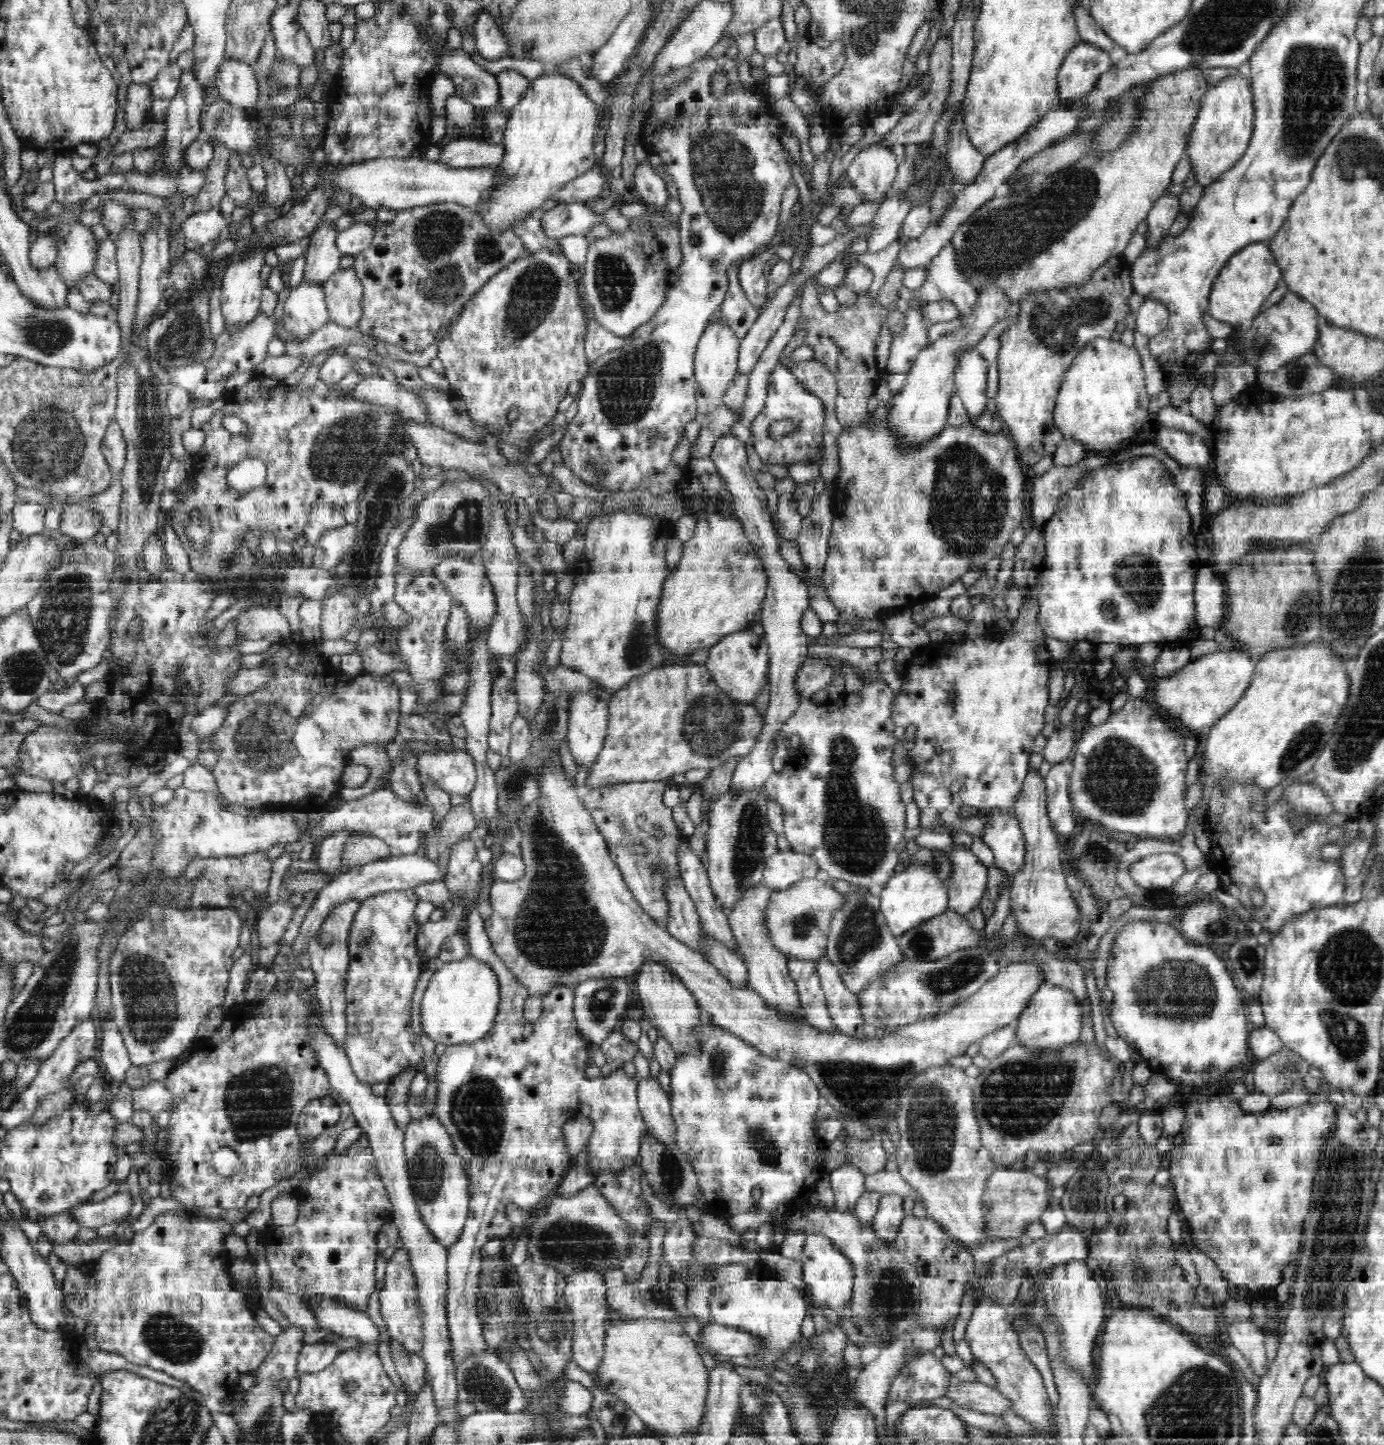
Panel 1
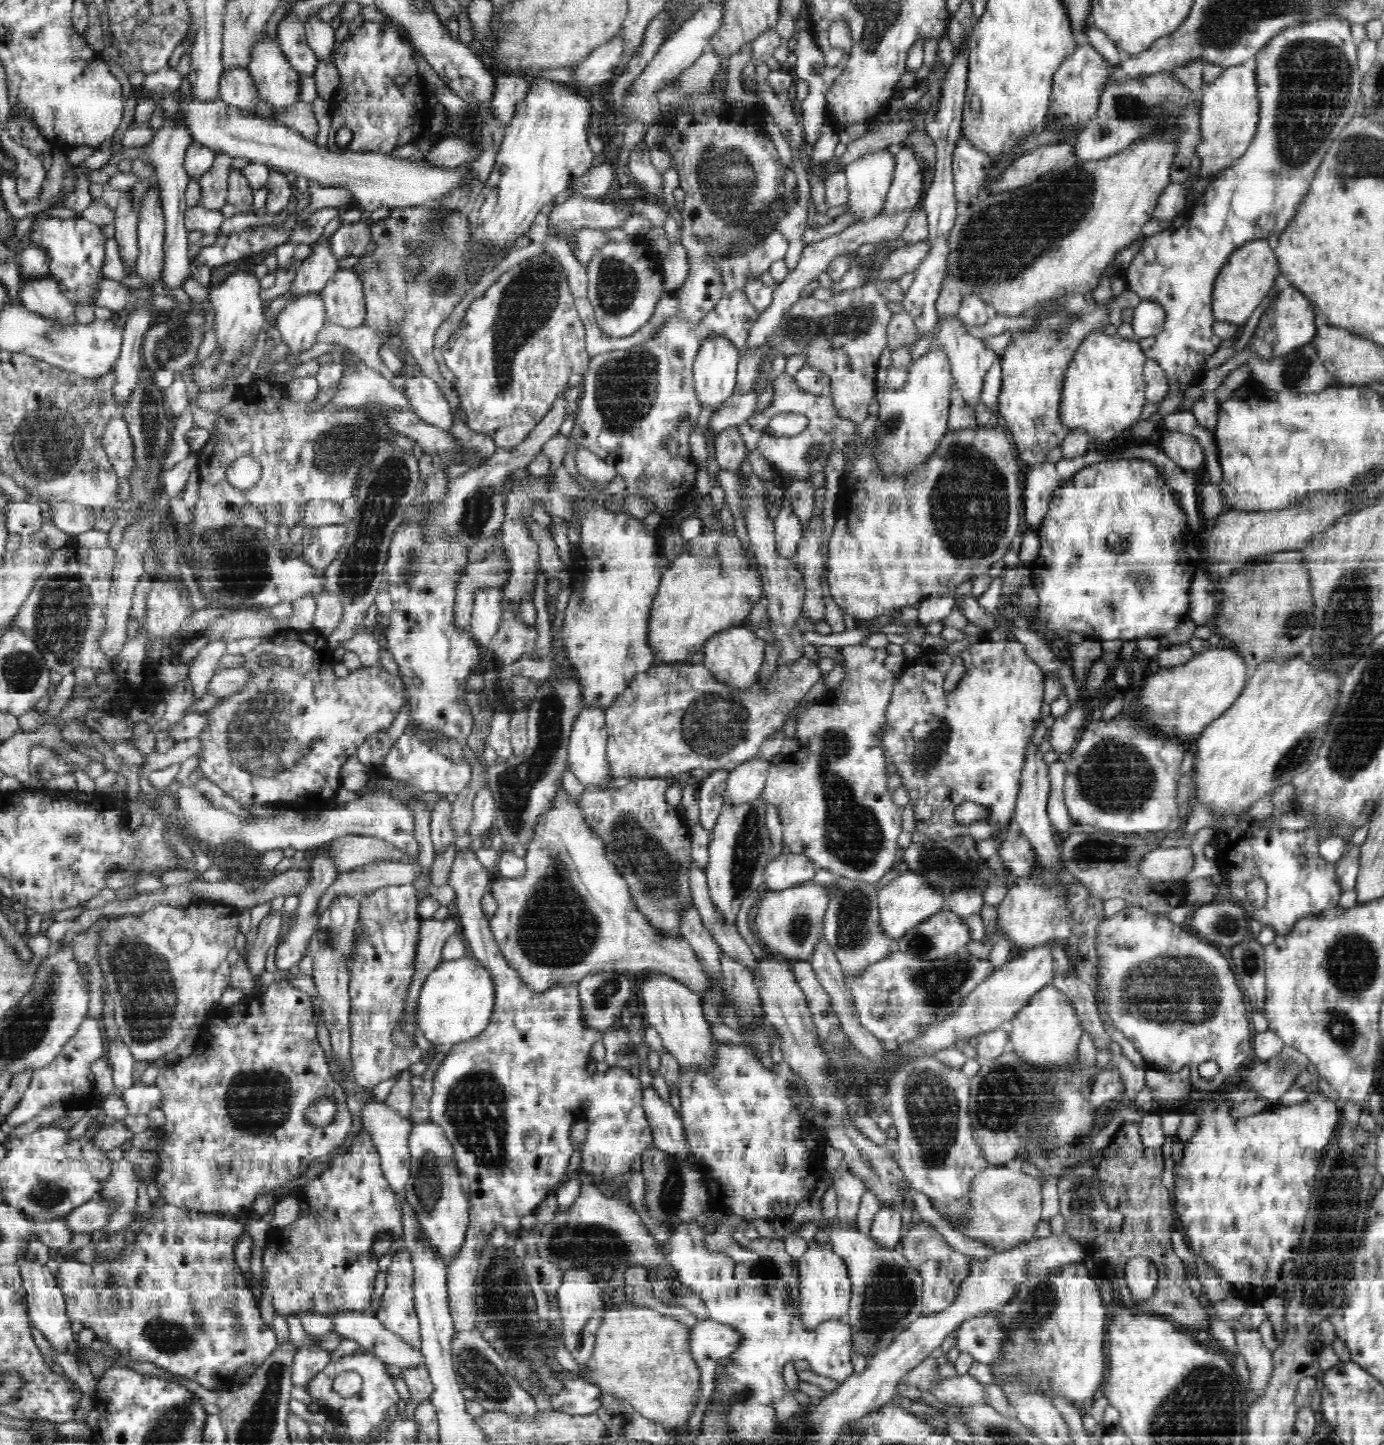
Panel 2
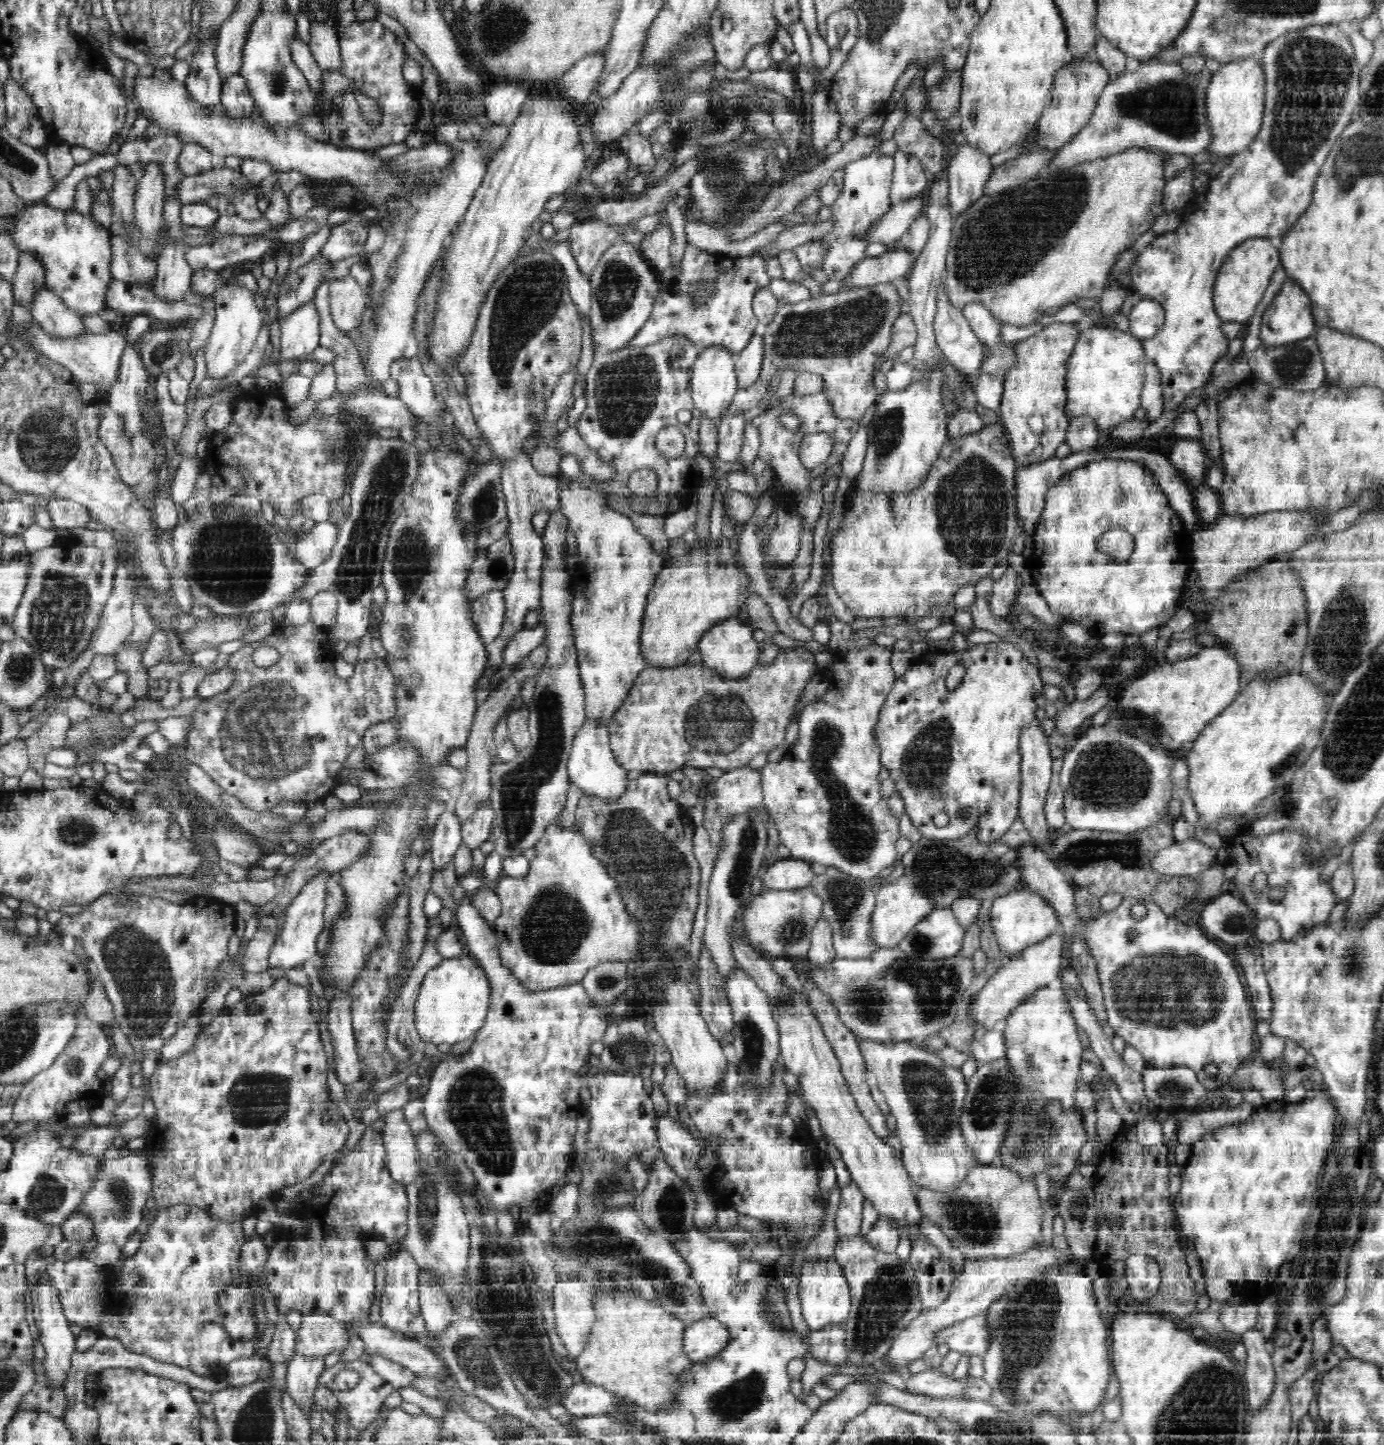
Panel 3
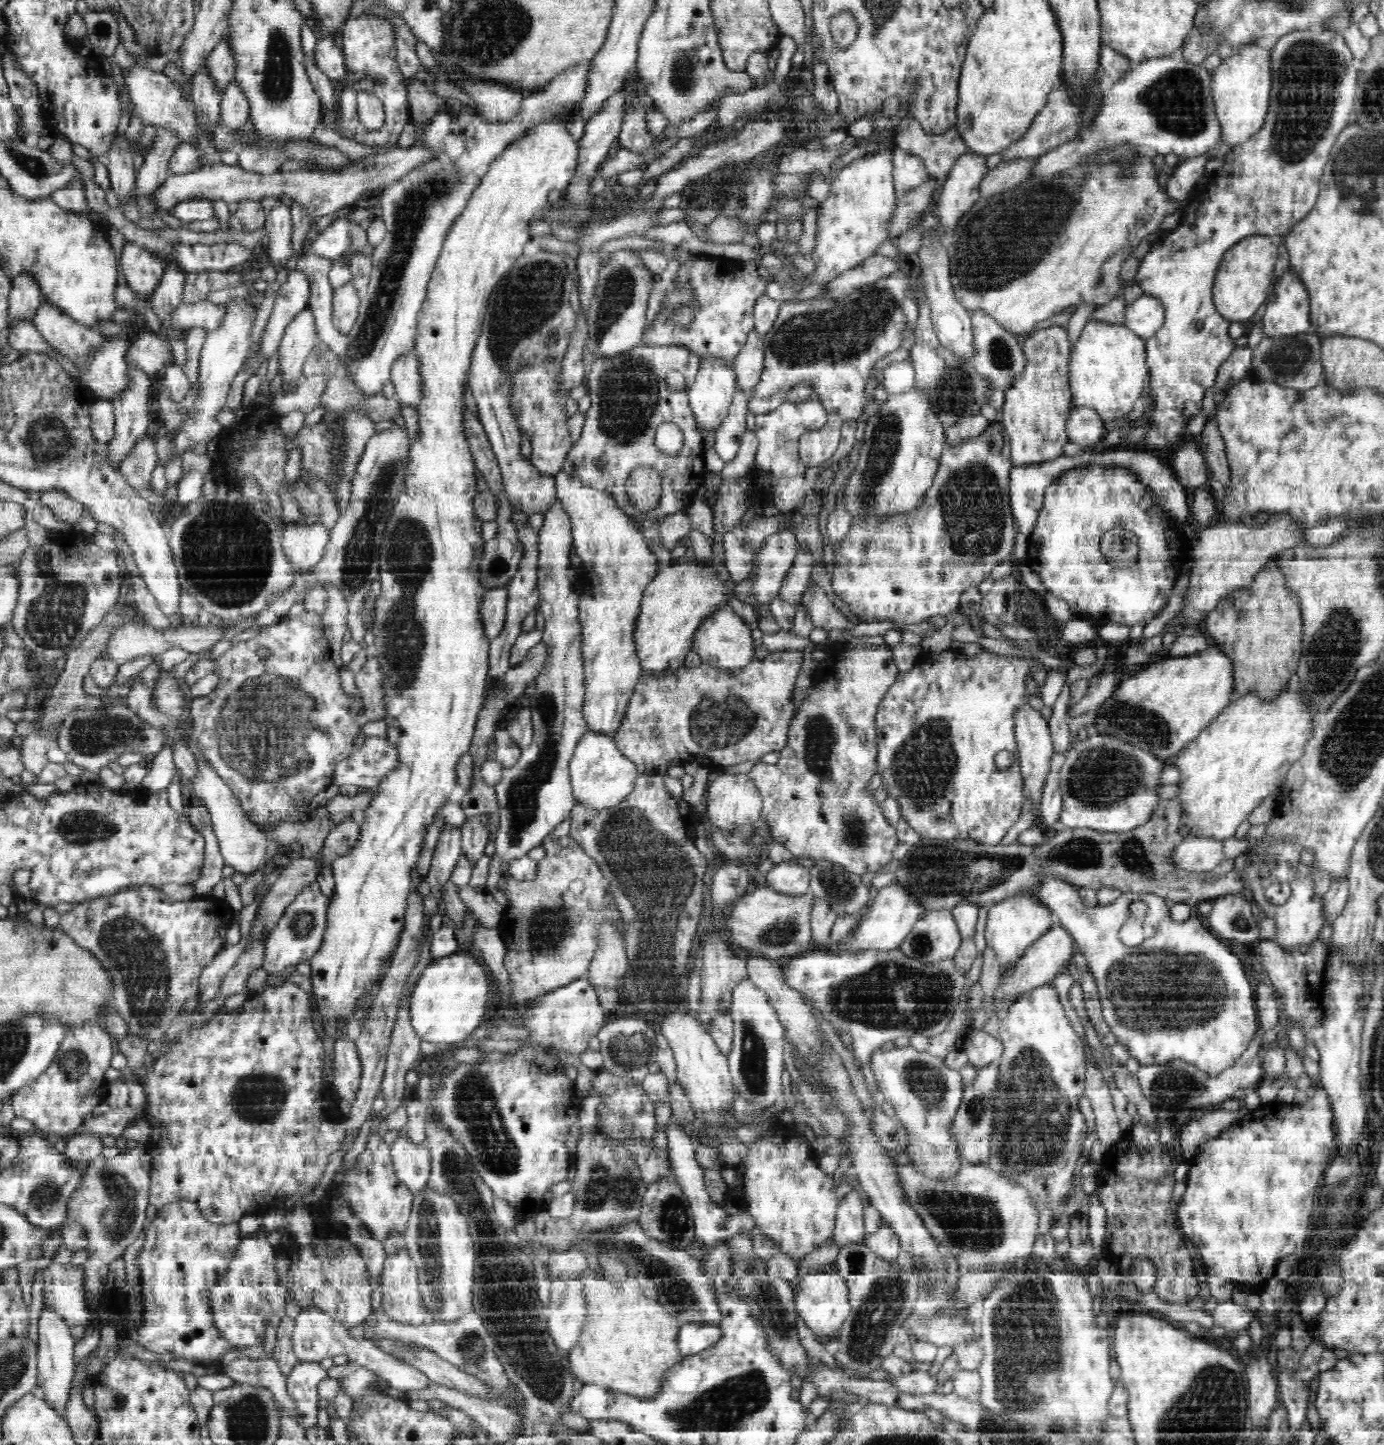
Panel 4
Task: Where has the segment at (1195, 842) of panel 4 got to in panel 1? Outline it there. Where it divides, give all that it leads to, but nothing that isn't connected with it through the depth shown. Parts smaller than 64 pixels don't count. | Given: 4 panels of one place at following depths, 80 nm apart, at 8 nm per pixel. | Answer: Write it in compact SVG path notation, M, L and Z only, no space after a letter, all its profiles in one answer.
M1157 853L1132 863L1127 872L1141 889L1158 894L1170 890L1184 874L1184 866L1176 853Z

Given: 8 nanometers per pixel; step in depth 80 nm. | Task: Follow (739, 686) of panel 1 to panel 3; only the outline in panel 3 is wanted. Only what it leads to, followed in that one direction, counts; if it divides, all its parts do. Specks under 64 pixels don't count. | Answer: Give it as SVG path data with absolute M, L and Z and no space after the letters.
M738 617L724 618L722 622L710 626L702 640L698 642L698 652L702 655L703 666L710 668L724 679L747 678L758 665L760 644L752 637L753 628Z

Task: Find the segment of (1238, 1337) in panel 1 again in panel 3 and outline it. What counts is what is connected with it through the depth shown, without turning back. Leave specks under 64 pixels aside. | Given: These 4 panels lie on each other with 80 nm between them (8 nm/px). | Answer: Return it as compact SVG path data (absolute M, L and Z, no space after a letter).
M1256 1328L1243 1332L1239 1340L1247 1352L1244 1375L1248 1411L1255 1413L1265 1405L1274 1388L1276 1373L1271 1346Z

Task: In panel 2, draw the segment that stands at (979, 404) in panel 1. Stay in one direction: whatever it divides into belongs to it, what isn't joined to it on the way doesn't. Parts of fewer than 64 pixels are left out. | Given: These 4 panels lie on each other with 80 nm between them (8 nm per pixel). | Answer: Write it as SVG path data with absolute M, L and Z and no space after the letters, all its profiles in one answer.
M956 314L952 317L940 319L941 326L937 333L937 340L934 343L946 351L951 366L952 383L958 390L958 395L963 397L965 403L975 408L980 403L980 394L984 384L984 376L992 366L994 360L1000 356L993 350L988 350L979 339L972 337L965 329L962 320Z

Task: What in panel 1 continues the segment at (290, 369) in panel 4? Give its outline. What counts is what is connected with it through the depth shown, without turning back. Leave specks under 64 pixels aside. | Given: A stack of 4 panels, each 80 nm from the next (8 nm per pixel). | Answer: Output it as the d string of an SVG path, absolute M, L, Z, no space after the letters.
M304 278L301 280L299 286L288 294L283 310L283 328L286 328L291 334L297 336L299 343L304 342L308 336L312 336L322 326L331 322L322 283L306 281Z

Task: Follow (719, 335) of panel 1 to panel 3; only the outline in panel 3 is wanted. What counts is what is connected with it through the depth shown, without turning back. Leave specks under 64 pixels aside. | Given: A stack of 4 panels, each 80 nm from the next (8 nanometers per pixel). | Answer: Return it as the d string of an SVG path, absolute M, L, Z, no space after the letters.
M724 347L704 348L694 363L691 376L691 393L695 408L702 413L702 416L717 422L718 418L729 409L730 403L739 389L732 353Z

